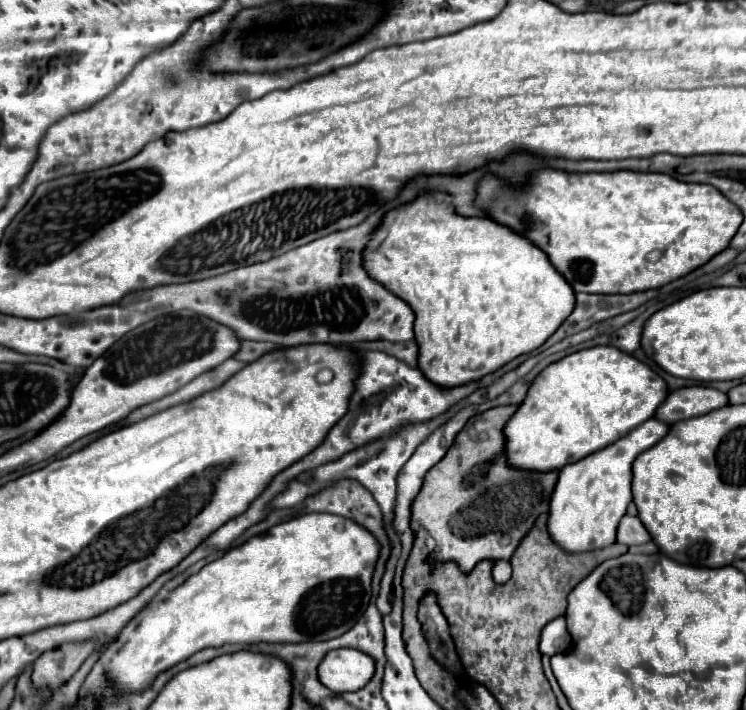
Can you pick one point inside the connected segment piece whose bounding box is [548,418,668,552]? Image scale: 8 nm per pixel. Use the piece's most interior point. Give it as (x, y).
(591, 496)

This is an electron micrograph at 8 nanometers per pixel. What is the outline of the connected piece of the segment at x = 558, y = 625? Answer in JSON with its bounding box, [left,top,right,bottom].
[540,616,572,656]

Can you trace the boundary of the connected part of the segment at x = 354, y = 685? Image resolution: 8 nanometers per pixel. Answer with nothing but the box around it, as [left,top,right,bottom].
[318,648,374,694]

